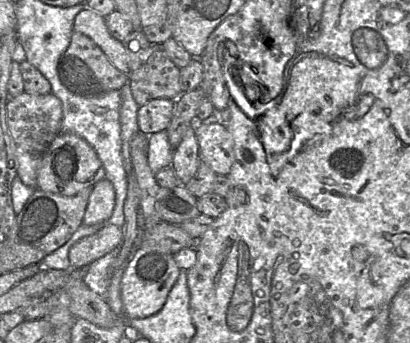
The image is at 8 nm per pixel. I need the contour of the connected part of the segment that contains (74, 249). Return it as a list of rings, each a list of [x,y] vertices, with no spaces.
[[[108,224],[92,235],[81,238],[69,250],[69,261],[74,268],[87,268],[91,263],[116,249],[123,228]]]

